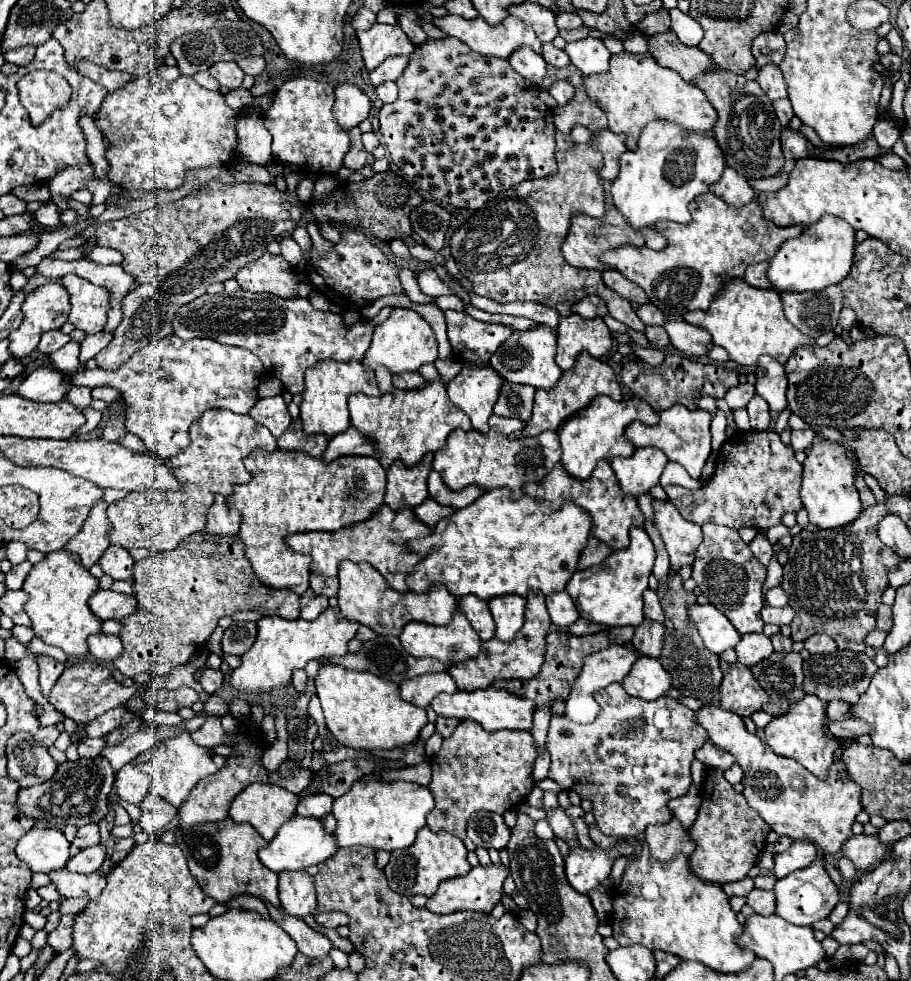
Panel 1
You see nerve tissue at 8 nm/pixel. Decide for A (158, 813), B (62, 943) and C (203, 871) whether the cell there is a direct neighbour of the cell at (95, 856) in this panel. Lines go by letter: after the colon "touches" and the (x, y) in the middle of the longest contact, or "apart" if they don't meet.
A: apart
B: apart
C: apart

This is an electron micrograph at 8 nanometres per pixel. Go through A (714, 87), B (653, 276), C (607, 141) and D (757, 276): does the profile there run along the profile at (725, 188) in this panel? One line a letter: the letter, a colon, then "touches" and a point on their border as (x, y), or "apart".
A: touches (736, 171)
B: touches (730, 204)
C: apart
D: apart

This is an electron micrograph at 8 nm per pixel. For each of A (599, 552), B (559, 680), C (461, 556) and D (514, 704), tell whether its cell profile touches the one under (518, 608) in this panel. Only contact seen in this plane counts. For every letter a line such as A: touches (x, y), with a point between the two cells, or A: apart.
A: apart
B: apart
C: touches (508, 593)
D: apart

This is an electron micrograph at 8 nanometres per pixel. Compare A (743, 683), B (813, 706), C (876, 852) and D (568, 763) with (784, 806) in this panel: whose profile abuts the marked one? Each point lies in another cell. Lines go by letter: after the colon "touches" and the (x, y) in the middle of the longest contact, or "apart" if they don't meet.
A: touches (731, 711)
B: touches (799, 762)
C: touches (846, 842)
D: touches (700, 725)

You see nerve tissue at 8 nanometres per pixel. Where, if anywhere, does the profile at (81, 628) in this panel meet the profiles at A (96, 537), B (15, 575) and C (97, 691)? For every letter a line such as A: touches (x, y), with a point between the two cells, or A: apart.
A: touches (77, 557)
B: touches (26, 576)
C: touches (80, 659)

